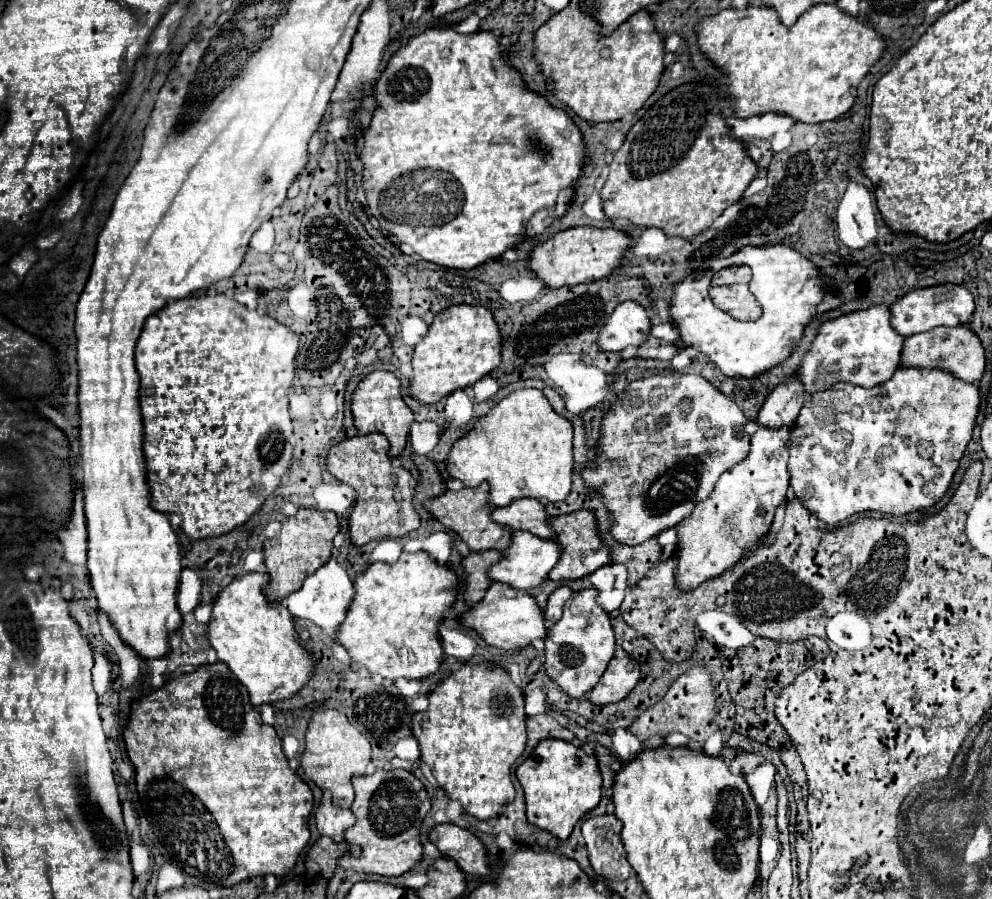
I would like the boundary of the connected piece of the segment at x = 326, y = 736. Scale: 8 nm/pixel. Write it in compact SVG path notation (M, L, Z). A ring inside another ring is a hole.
M322 710L312 716L306 732L306 750L302 754L302 768L306 776L322 790L332 792L332 802L340 808L350 808L354 800L352 776L366 774L370 764L370 742L348 722L338 710Z

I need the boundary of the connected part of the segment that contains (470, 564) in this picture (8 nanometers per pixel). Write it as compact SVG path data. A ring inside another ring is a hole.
M498 550L472 552L462 562L464 562L464 568L466 568L464 600L468 604L478 604L490 588L492 580L488 578L488 570L498 562Z

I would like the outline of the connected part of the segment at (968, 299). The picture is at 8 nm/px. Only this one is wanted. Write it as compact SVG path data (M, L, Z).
M938 284L930 288L916 288L902 296L896 304L890 306L892 312L892 326L896 326L896 332L902 332L902 336L914 336L918 332L932 330L936 326L962 326L968 324L974 312L974 298L968 288L956 286L956 284Z

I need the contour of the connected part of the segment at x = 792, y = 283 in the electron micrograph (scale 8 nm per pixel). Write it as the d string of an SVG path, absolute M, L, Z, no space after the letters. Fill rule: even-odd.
M786 244L744 246L742 264L752 268L752 294L760 298L764 310L756 322L740 322L710 300L708 288L712 271L676 284L672 296L672 320L680 328L680 340L686 346L694 346L708 354L726 376L752 378L778 366L790 356L792 346L800 342L806 324L816 316L816 308L824 296L830 294L830 288L824 284L820 268Z

